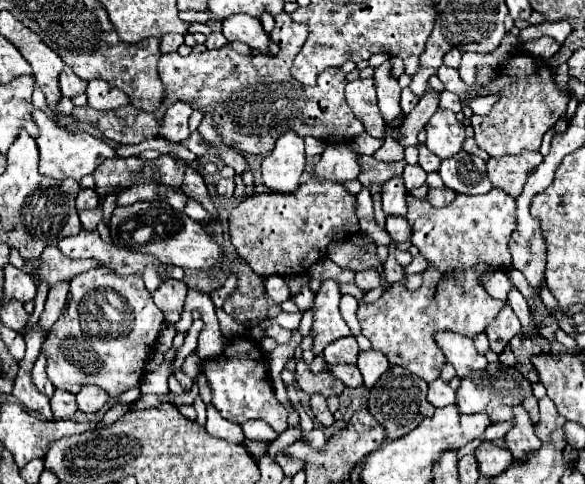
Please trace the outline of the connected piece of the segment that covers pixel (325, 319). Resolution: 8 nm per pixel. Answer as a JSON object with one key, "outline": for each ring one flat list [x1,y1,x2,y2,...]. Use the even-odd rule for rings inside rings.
{"outline":[[324,281,320,291,316,293,316,301,314,301,314,323,310,329,310,335,314,339,314,355,322,355,324,347,340,337,348,337,352,335,346,321,342,319,340,311,338,311,338,303,340,303,340,289,336,281]]}

